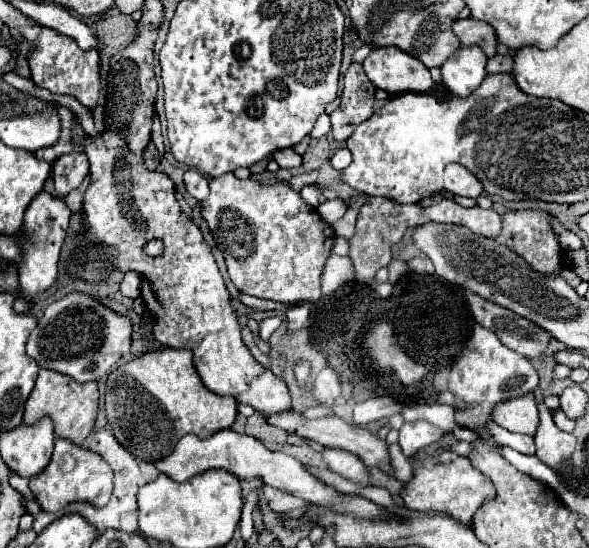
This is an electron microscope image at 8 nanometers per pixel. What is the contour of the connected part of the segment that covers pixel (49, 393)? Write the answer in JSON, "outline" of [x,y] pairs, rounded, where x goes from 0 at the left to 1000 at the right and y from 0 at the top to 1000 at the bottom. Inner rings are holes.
{"outline":[[[70,672],[59,708],[42,734],[42,759],[39,774],[56,774],[73,759],[87,759],[93,774],[93,792],[104,799],[117,799],[127,810],[141,810],[141,803],[154,792],[161,766],[165,766],[165,697],[127,697],[124,690],[114,690],[110,682],[100,682],[93,675]]]}

